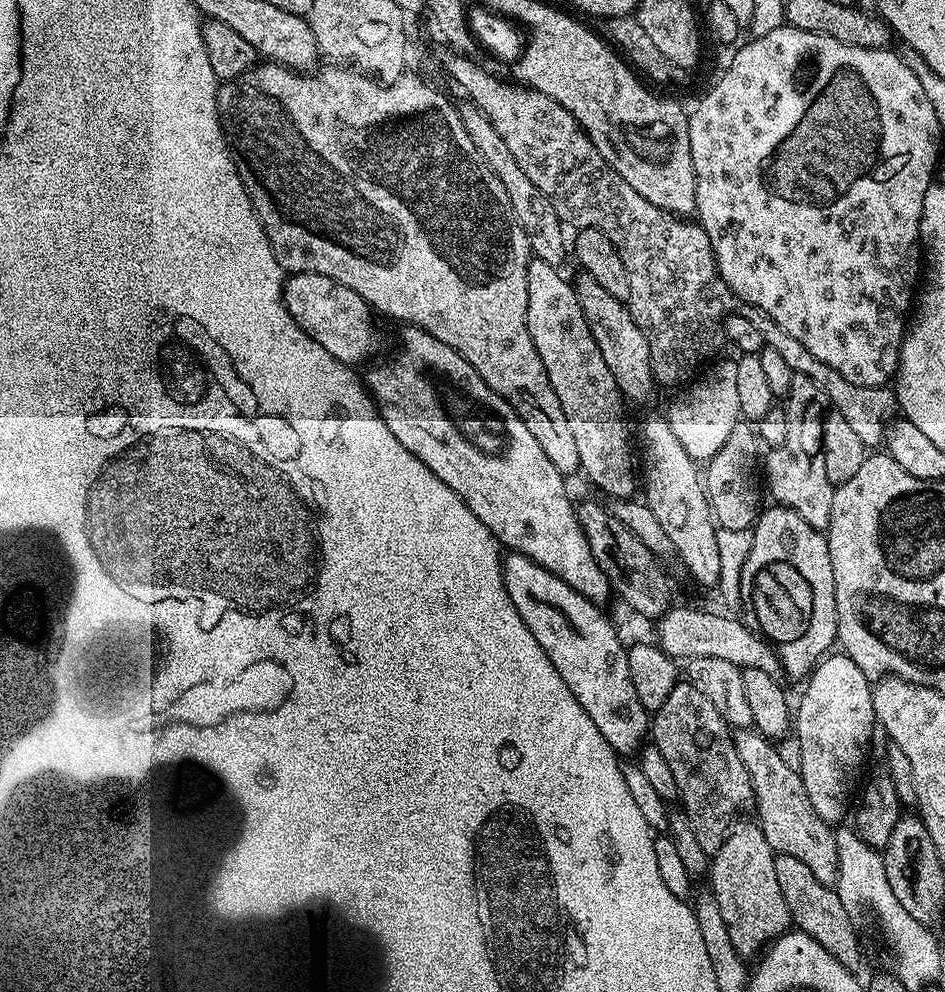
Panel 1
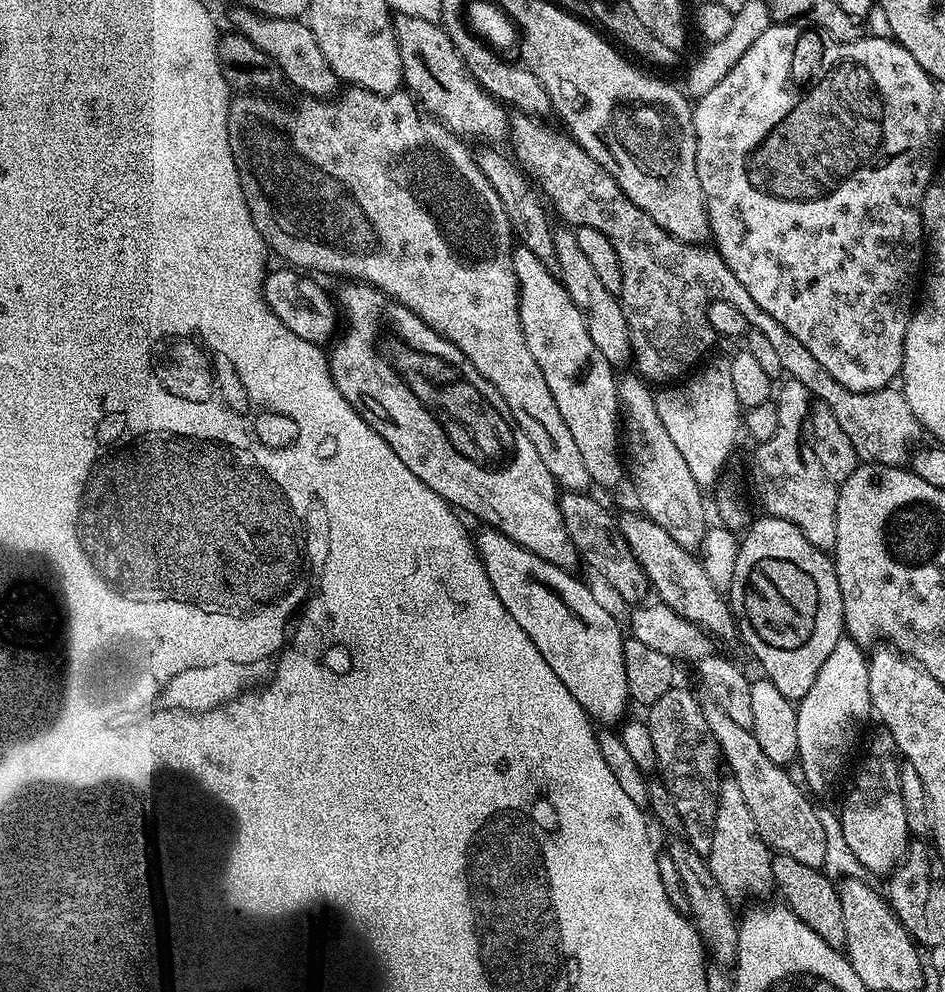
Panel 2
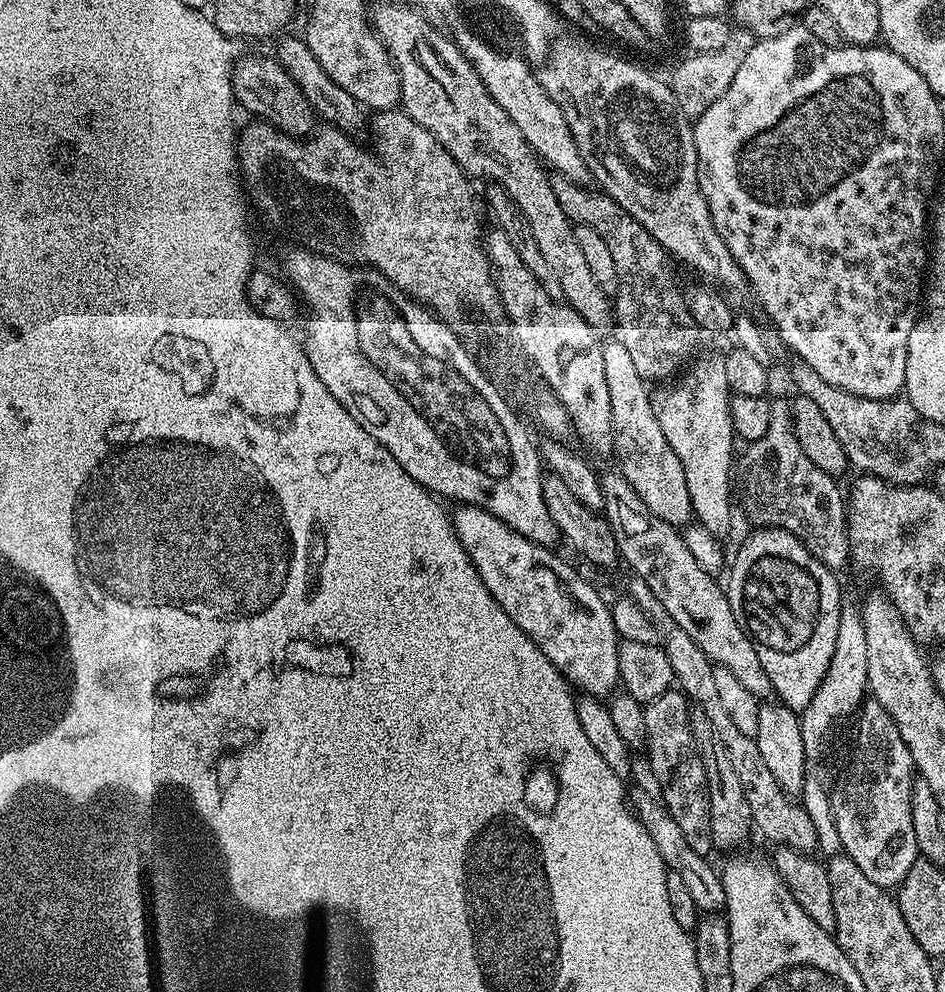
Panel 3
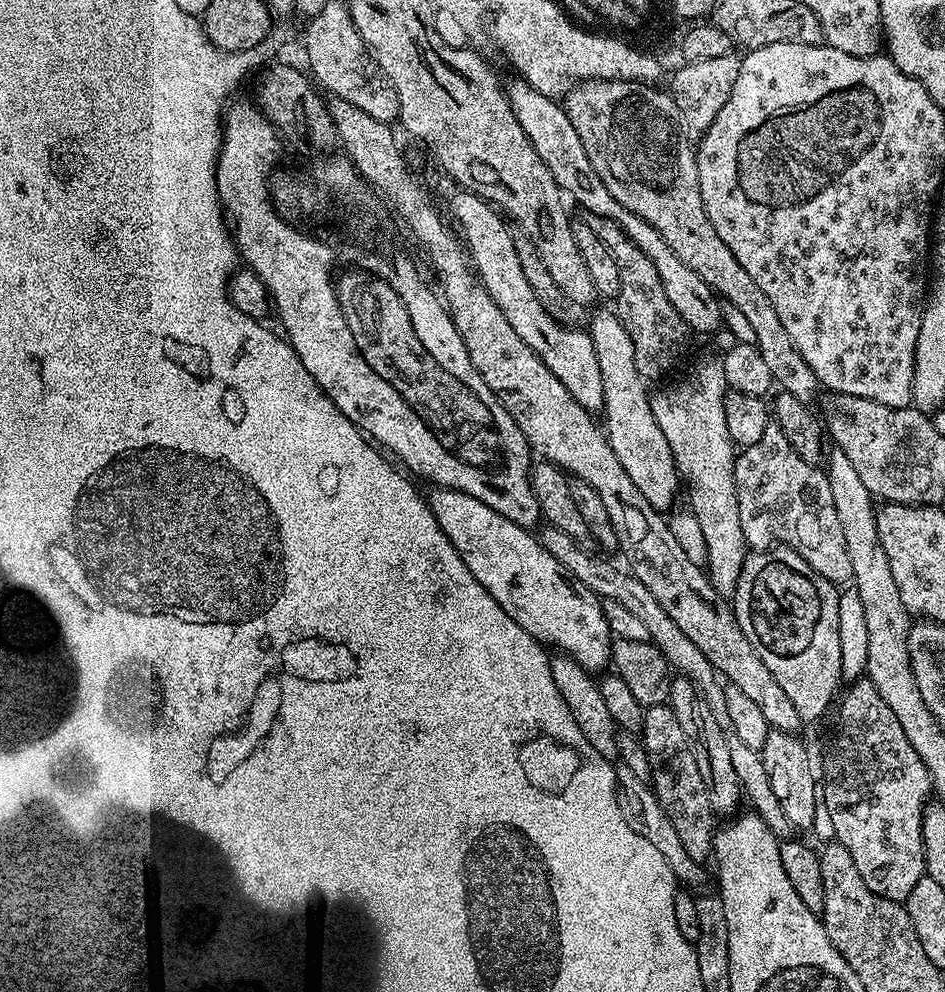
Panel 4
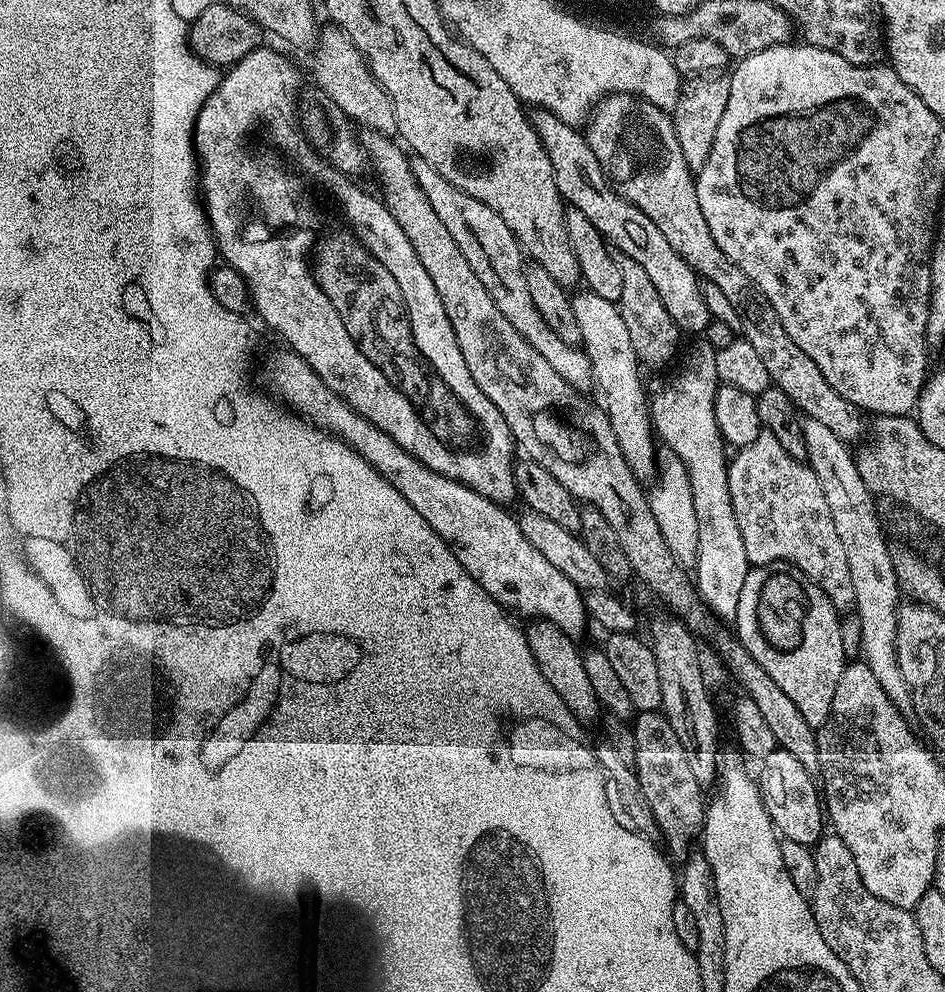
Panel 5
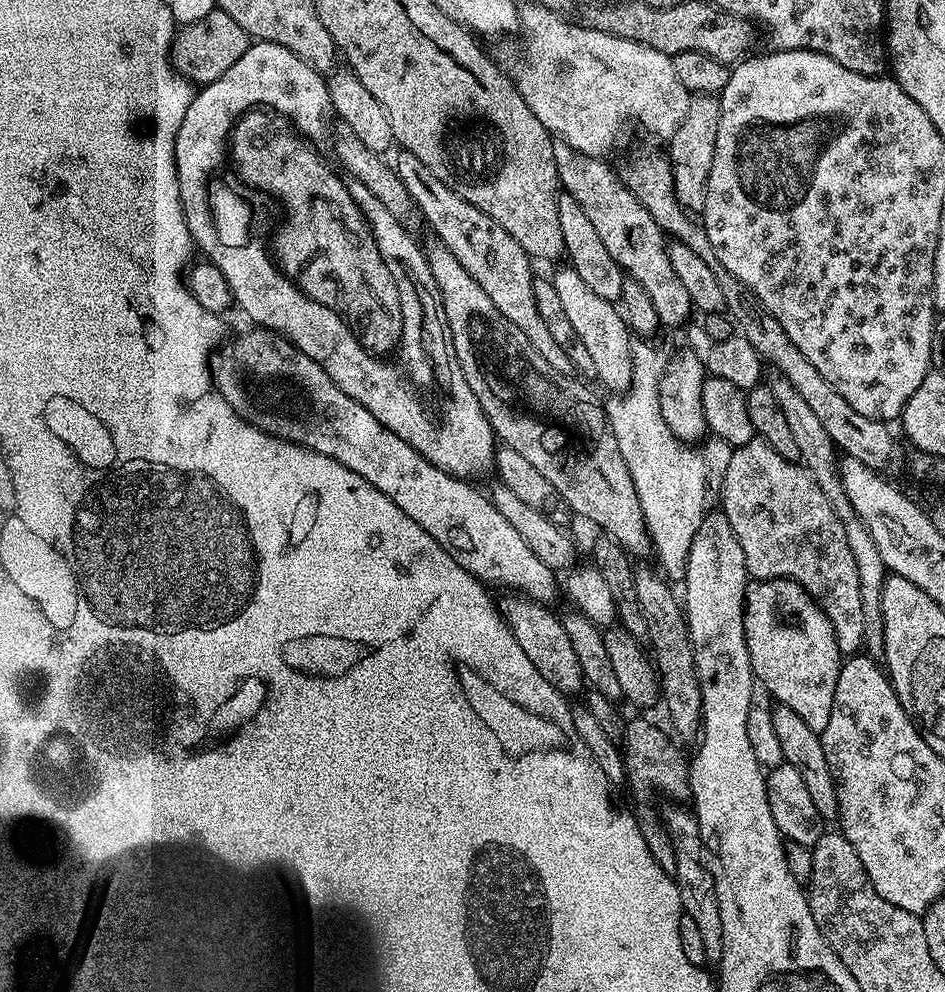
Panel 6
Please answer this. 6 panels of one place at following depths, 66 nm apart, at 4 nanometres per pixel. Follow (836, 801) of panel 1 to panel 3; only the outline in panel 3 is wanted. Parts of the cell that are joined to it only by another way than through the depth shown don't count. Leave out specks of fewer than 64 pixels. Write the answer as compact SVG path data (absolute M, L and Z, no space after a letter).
M848 598L841 599L840 602L840 621L838 622L838 642L834 650L834 658L831 668L826 672L826 678L818 690L818 694L812 699L812 704L800 716L802 726L802 742L806 746L806 754L809 758L815 757L816 752L820 752L828 744L828 739L836 732L836 716L855 717L860 711L861 704L866 699L868 692L868 671L866 670L866 626L862 615L862 608L859 603Z

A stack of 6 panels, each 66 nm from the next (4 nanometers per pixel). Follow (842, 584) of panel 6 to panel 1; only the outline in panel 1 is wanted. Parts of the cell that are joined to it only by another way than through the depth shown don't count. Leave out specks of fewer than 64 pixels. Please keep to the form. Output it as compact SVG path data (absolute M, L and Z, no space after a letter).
M792 374L792 385L782 407L788 415L787 446L776 446L771 449L768 457L763 457L764 480L768 483L768 492L777 505L789 508L798 513L810 526L821 530L827 529L830 522L830 506L834 502L834 485L826 478L826 462L823 455L811 456L804 448L796 448L800 444L800 419L808 412L808 407L821 395L820 388L806 374Z

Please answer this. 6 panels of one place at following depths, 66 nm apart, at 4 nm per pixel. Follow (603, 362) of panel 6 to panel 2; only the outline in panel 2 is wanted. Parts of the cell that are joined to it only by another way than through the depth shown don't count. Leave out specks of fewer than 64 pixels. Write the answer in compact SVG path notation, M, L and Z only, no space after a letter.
M639 375L619 377L616 392L622 405L622 440L626 445L626 476L632 479L639 511L650 517L678 546L699 549L708 533L710 521L704 513L705 493L694 482L678 446L670 438L662 418L658 418L653 389Z

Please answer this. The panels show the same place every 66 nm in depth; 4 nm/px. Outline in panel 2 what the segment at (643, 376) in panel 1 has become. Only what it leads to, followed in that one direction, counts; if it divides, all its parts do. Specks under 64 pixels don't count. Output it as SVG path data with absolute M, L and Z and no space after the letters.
M557 227L552 237L558 258L558 266L555 269L558 279L570 294L574 306L578 306L578 310L584 315L586 330L590 330L590 339L594 342L594 346L602 350L602 358L606 358L608 364L619 366L619 364L629 363L632 360L632 339L617 293L606 290L606 286L602 286L598 274L594 274L590 261L582 255L575 231L571 227Z

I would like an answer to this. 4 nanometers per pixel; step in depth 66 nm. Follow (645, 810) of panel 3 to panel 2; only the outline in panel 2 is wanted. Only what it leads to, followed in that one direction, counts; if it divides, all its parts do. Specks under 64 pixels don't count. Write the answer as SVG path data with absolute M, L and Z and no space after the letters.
M676 838L673 844L666 848L666 854L674 858L674 866L678 866L678 874L682 878L682 886L686 886L686 898L690 898L690 910L687 915L700 941L704 944L705 953L711 963L716 966L735 965L738 958L738 927L737 913L732 913L733 903L728 901L726 894L722 894L722 886L718 886L718 878L710 870L707 859L701 853L694 851L687 839Z

